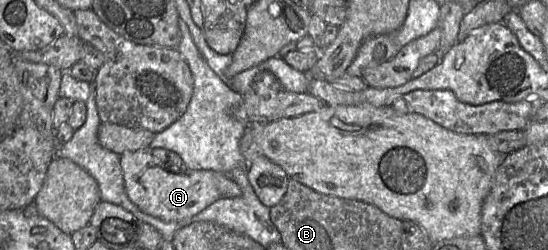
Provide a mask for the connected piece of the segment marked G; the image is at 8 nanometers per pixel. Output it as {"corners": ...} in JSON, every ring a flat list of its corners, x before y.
{"corners":[[148,148,136,151,125,151,120,154,120,165,123,172,125,190,129,199,146,214,164,221,186,220,204,210,221,196,218,191,217,178,226,176,213,170,194,170,187,168,183,171,171,171,156,159]]}

